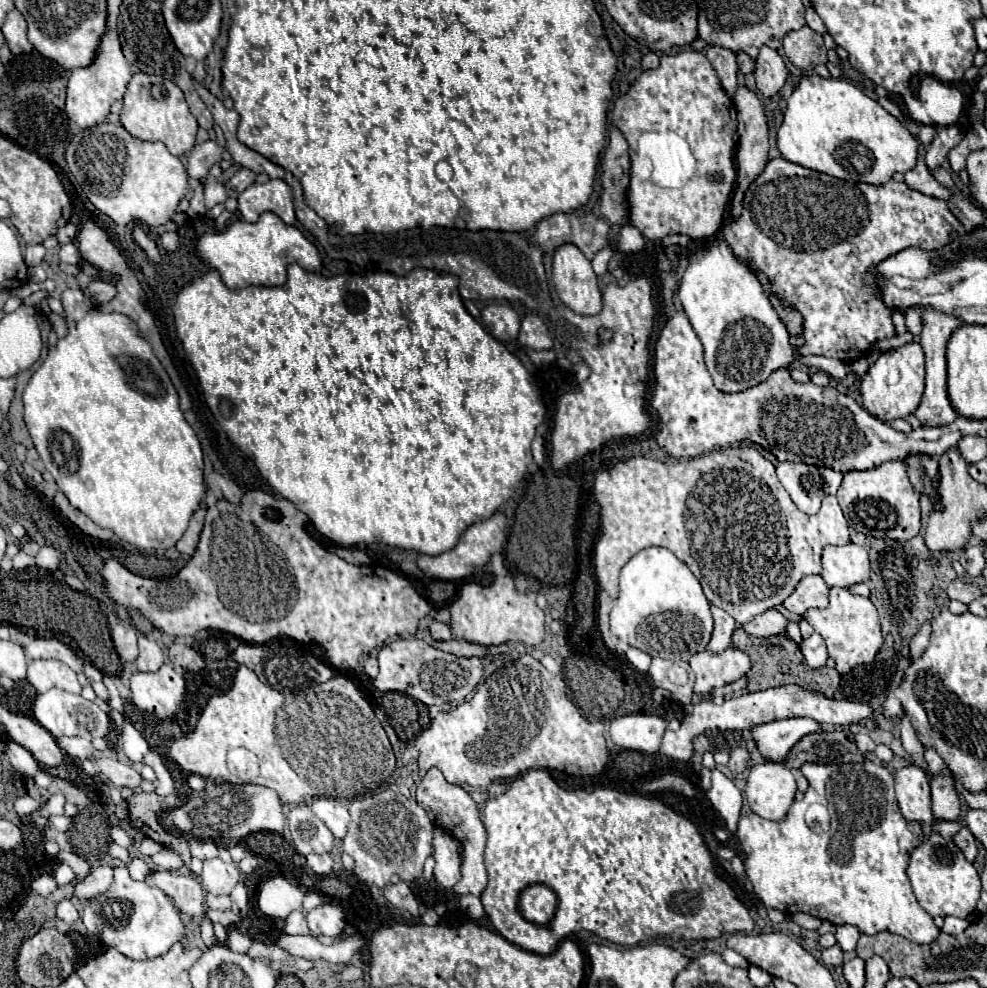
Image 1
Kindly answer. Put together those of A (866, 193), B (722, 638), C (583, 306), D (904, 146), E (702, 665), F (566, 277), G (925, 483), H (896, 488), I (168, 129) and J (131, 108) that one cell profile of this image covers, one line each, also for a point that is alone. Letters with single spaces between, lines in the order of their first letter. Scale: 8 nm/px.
A
B
C F
D
E
G
H
I J

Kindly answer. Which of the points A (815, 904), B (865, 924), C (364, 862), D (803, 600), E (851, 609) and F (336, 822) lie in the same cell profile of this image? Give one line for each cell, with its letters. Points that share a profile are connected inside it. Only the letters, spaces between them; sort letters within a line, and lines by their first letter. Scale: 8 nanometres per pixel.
A B
C
D
E
F

